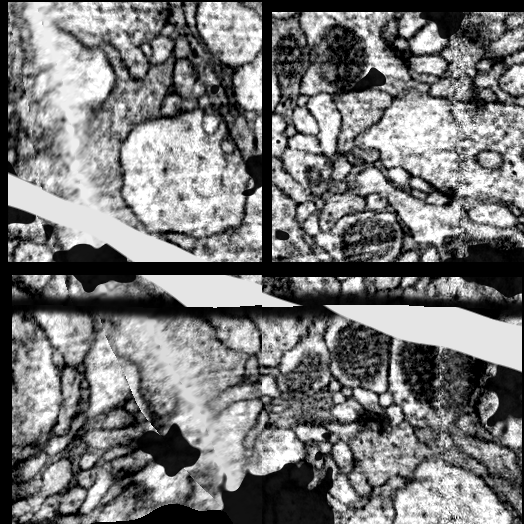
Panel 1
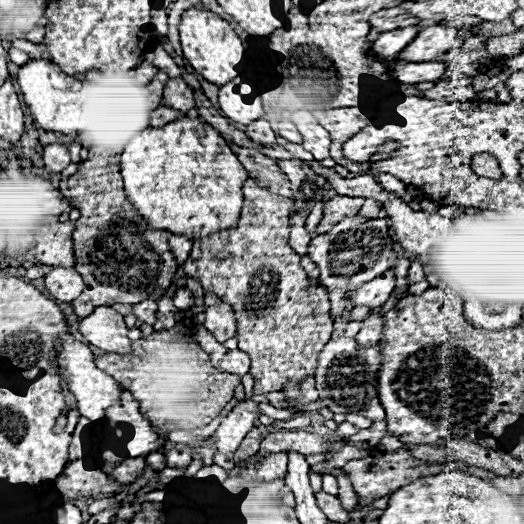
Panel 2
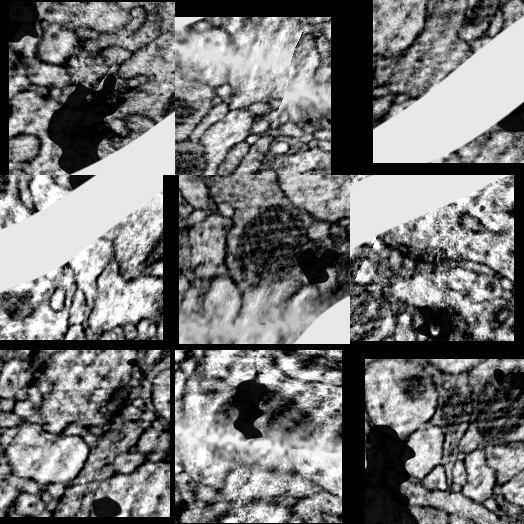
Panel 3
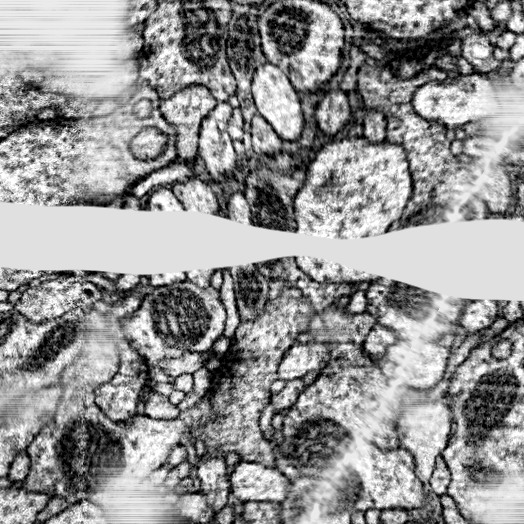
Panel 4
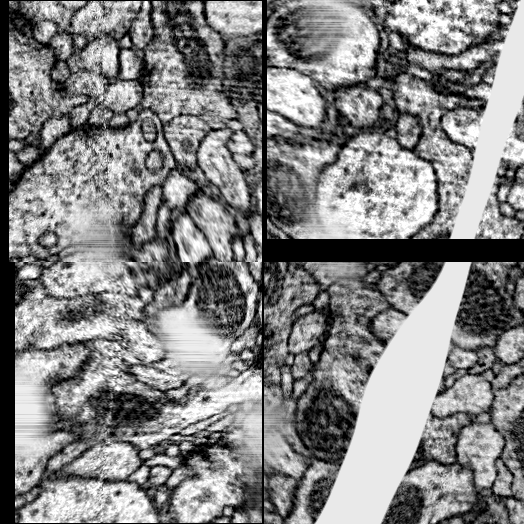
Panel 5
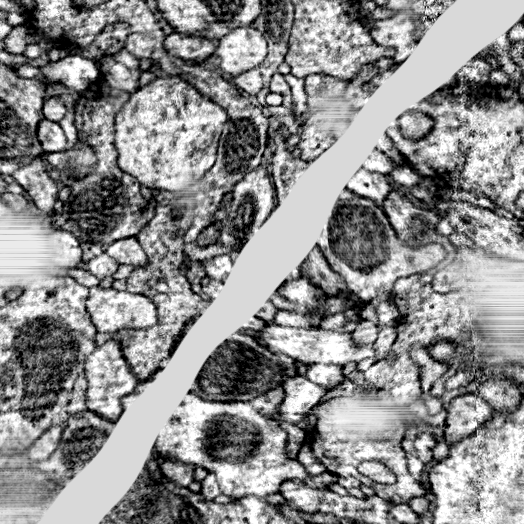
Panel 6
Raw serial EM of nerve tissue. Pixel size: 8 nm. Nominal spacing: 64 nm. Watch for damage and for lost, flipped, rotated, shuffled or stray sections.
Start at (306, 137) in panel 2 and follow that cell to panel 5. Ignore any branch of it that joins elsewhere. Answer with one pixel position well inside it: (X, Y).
(216, 162)

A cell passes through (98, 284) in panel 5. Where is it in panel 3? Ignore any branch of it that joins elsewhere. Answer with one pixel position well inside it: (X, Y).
(479, 288)

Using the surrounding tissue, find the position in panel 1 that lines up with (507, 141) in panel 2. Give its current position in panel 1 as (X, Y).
(510, 140)

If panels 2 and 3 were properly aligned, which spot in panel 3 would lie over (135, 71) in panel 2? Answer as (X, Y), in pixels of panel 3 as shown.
(110, 427)

